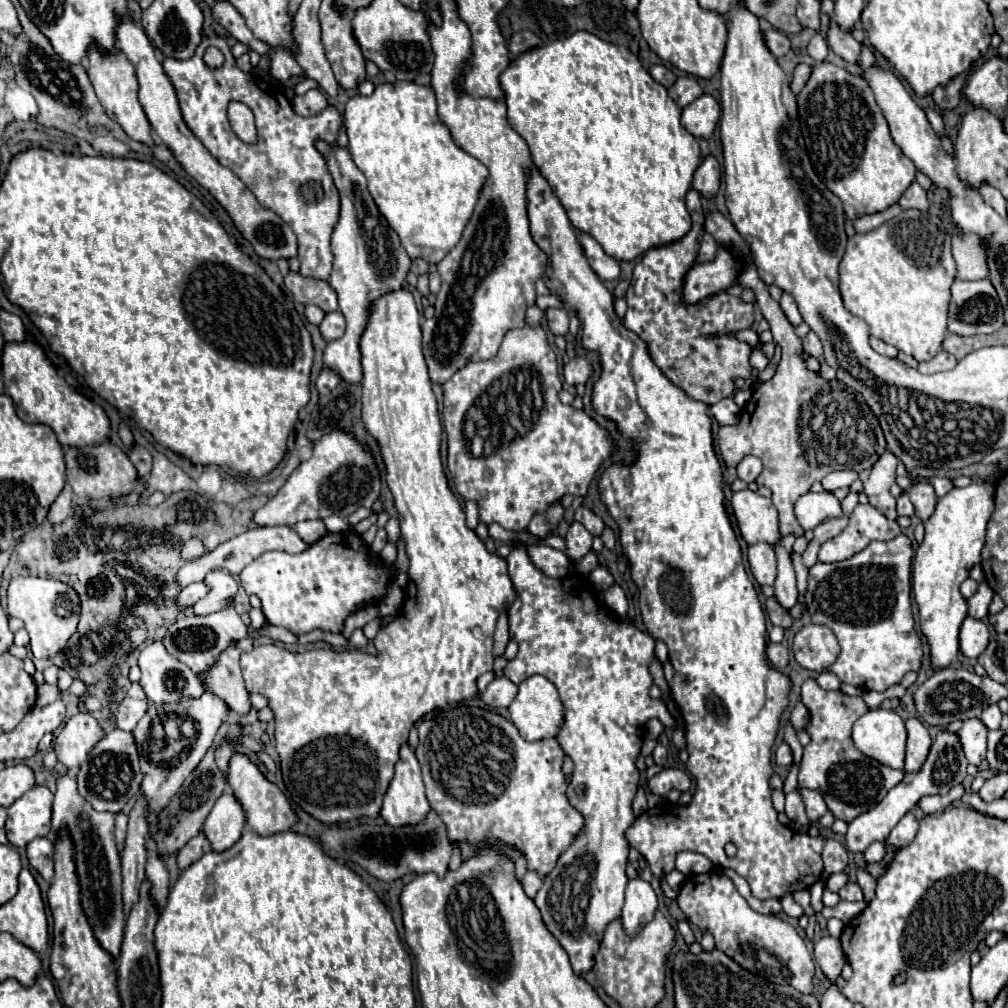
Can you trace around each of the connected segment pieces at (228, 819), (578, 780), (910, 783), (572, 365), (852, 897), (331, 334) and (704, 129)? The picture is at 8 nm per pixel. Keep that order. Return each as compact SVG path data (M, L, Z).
M223 792L205 820L205 834L211 848L221 852L231 848L245 830L245 810L233 792Z
M513 548L513 552L507 556L507 564L509 576L517 590L517 598L509 608L509 632L511 638L519 644L519 652L517 658L505 666L503 672L513 684L521 684L525 678L541 674L557 686L565 716L555 738L561 744L563 752L575 764L567 796L571 806L577 808L585 818L585 832L569 846L567 852L561 854L553 872L545 876L543 886L533 902L541 910L541 918L547 930L569 954L575 974L583 978L587 972L593 970L593 956L601 946L605 928L621 914L625 886L629 882L625 872L629 854L625 830L635 820L631 802L639 788L639 770L635 766L635 760L643 742L643 724L649 718L659 719L666 728L672 729L672 742L678 750L685 749L685 732L676 727L667 706L661 700L653 700L649 696L649 688L653 684L649 662L653 660L655 640L647 632L641 632L629 620L619 620L617 616L613 616L605 606L595 600L593 594L587 592L591 588L587 582L583 584L581 578L557 580L545 576L533 566L525 548Z
M939 728L937 736L933 738L929 756L921 766L921 772L905 772L901 784L889 790L889 794L869 812L857 816L849 822L847 830L847 846L853 852L865 852L865 848L875 840L885 840L893 826L923 798L931 794L947 794L953 786L961 784L967 778L967 758L961 748L961 740L957 740L957 732L949 732L947 728Z
M573 358L569 364L565 364L563 368L563 378L567 384L573 384L576 386L578 384L585 384L591 376L591 366L585 358Z
M847 882L841 890L839 890L839 896L841 900L849 900L849 902L855 902L855 900L863 900L863 890L857 882Z
M329 312L325 314L323 322L321 322L321 334L325 340L335 340L335 338L341 338L343 332L345 332L345 318L341 316L341 312Z
M703 94L683 110L681 124L695 138L711 138L719 122L719 114L721 114L719 102L713 96Z

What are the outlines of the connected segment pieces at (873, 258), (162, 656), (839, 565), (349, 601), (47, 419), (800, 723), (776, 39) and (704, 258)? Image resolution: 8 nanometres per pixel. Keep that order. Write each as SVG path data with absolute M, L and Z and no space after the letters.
M905 210L893 220L881 224L879 228L855 234L847 242L845 256L839 266L839 290L845 302L845 308L867 322L871 336L895 346L897 350L913 356L917 362L931 360L947 338L947 312L949 312L949 288L957 278L957 266L953 264L951 254L951 234L939 216Z
M161 640L147 644L139 654L141 680L147 700L157 704L177 702L183 696L201 696L205 690L197 676L177 658L165 652Z
M899 534L893 540L887 542L871 542L865 550L859 554L825 564L817 562L809 570L809 582L807 582L807 610L811 614L813 624L825 624L829 626L839 644L841 654L835 660L835 664L829 666L829 672L837 674L837 678L845 684L853 684L861 690L885 690L891 684L901 682L901 678L913 670L917 672L921 666L923 650L919 648L919 638L915 632L913 612L911 612L911 540L905 534Z
M335 532L325 534L315 544L311 544L305 552L287 554L287 552L265 552L257 560L253 560L241 572L241 586L247 594L255 594L261 600L261 610L269 624L283 626L291 630L295 636L303 636L311 630L325 630L333 634L341 634L345 620L355 614L361 606L373 602L381 602L387 596L389 584L393 582L393 568L377 556L371 556L369 546L355 532Z
M33 340L5 342L1 354L5 392L13 398L17 416L23 422L39 422L53 428L61 446L91 446L107 440L109 418L101 406L75 392L47 360L43 348Z
M797 702L797 706L791 712L791 724L793 724L793 728L797 732L805 730L809 726L809 712L807 712L807 708L801 702Z
M763 28L763 36L765 36L765 42L767 42L769 50L773 52L773 56L781 58L791 50L791 42L783 32L777 32L775 28Z
M707 232L703 234L703 240L701 240L701 252L699 252L699 262L711 262L715 260L715 254L717 254L717 240L713 240L713 236L709 236Z

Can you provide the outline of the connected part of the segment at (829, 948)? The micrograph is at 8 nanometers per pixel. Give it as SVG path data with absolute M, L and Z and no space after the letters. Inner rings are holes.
M823 936L815 944L815 960L831 982L835 982L841 976L841 968L847 964L845 954L841 950L841 942L831 936Z

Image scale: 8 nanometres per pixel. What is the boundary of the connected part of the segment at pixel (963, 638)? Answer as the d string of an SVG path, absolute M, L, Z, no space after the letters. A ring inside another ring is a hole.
M967 616L959 634L959 648L967 658L977 658L989 644L989 626L973 616Z

